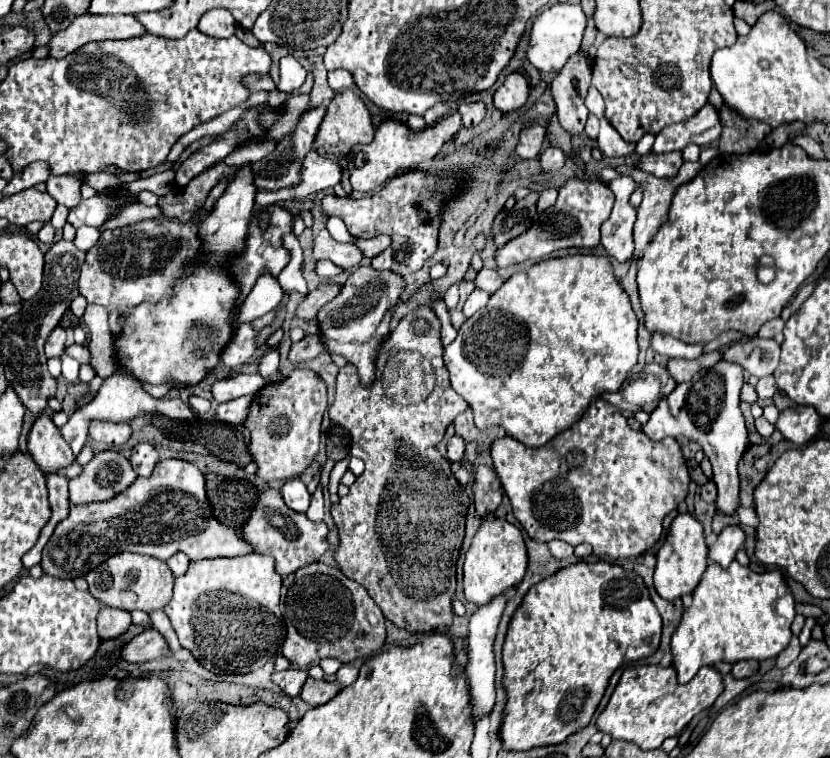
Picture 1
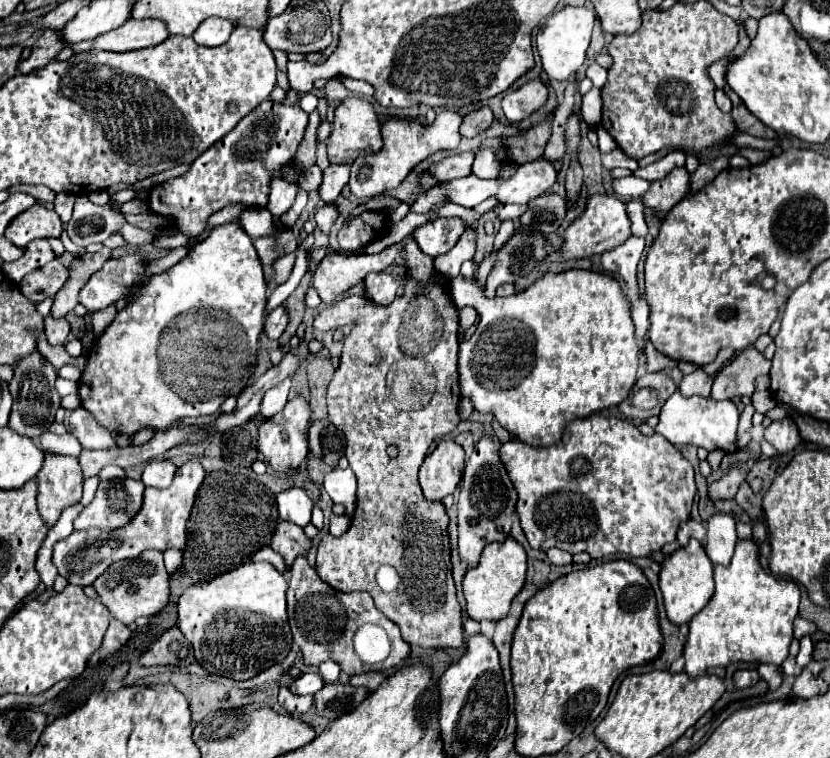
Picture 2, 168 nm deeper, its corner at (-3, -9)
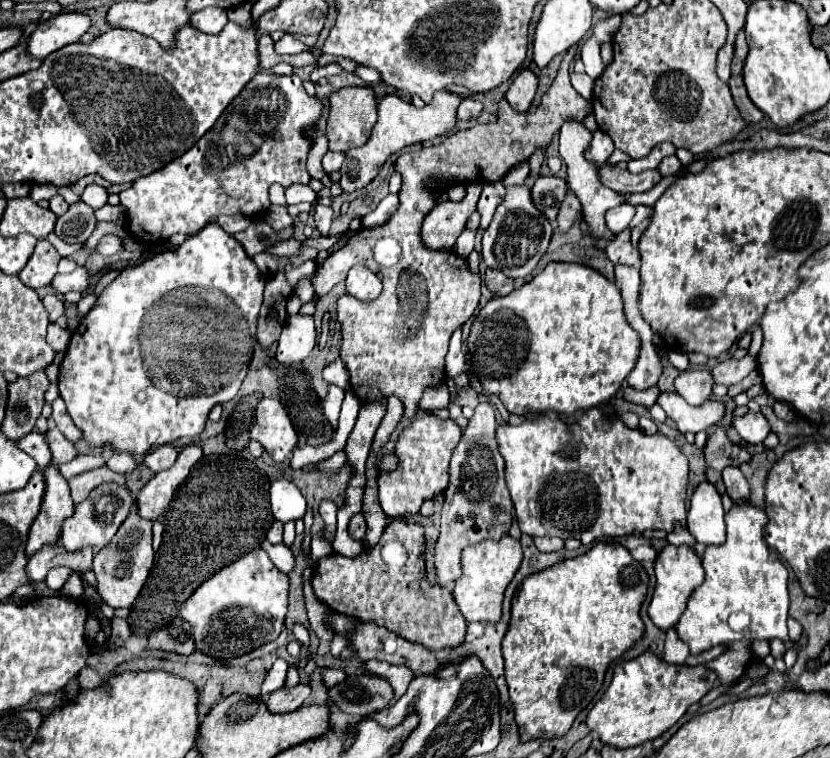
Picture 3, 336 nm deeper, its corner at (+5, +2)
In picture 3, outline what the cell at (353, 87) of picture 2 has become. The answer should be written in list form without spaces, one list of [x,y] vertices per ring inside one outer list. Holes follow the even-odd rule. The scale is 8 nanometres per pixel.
[[[359,66],[357,68],[357,72],[355,72],[359,78],[363,78],[367,84],[381,84],[383,80],[381,80],[381,74],[377,72],[377,70],[373,70],[373,68],[365,68],[365,66]]]

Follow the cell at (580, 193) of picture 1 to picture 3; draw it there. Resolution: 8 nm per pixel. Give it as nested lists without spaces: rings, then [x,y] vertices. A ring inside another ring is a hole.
[[[623,204],[623,206],[615,206],[611,208],[611,212],[607,212],[607,226],[619,234],[621,230],[625,230],[631,222],[631,218],[635,216],[635,208],[629,206],[629,204]]]

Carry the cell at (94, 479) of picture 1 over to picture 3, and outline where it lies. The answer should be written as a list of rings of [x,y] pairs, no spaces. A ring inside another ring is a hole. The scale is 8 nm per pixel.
[[[101,484],[99,488],[95,488],[89,494],[87,500],[77,504],[75,514],[65,520],[61,544],[69,552],[77,552],[77,550],[87,548],[87,546],[91,546],[95,552],[103,550],[111,542],[111,538],[115,536],[115,532],[119,530],[123,520],[127,518],[131,504],[133,504],[133,496],[127,488],[119,488],[117,484]]]

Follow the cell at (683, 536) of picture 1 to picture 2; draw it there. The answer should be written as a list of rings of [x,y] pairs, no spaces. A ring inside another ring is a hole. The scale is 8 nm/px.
[[[689,539],[689,543],[685,547],[679,547],[673,555],[669,555],[661,563],[659,589],[663,593],[667,617],[675,625],[689,623],[691,617],[695,613],[699,613],[701,607],[707,605],[707,601],[713,595],[713,565],[709,563],[703,545],[697,539]]]

